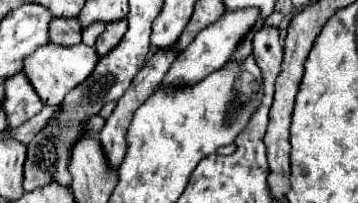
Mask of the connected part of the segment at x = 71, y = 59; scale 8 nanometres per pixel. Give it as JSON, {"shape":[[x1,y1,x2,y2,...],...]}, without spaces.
{"shape":[[48,43,40,47,36,53,32,53,30,57,26,57,24,71,44,105,60,105,70,89,76,89,82,81,86,81,92,75,98,61,100,61,100,55,96,53,96,49,84,43,78,43,72,47]]}

